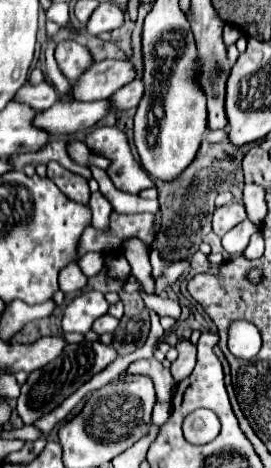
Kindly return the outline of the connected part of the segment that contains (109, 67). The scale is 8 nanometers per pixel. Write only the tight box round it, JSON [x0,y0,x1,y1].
[69,59,135,101]

